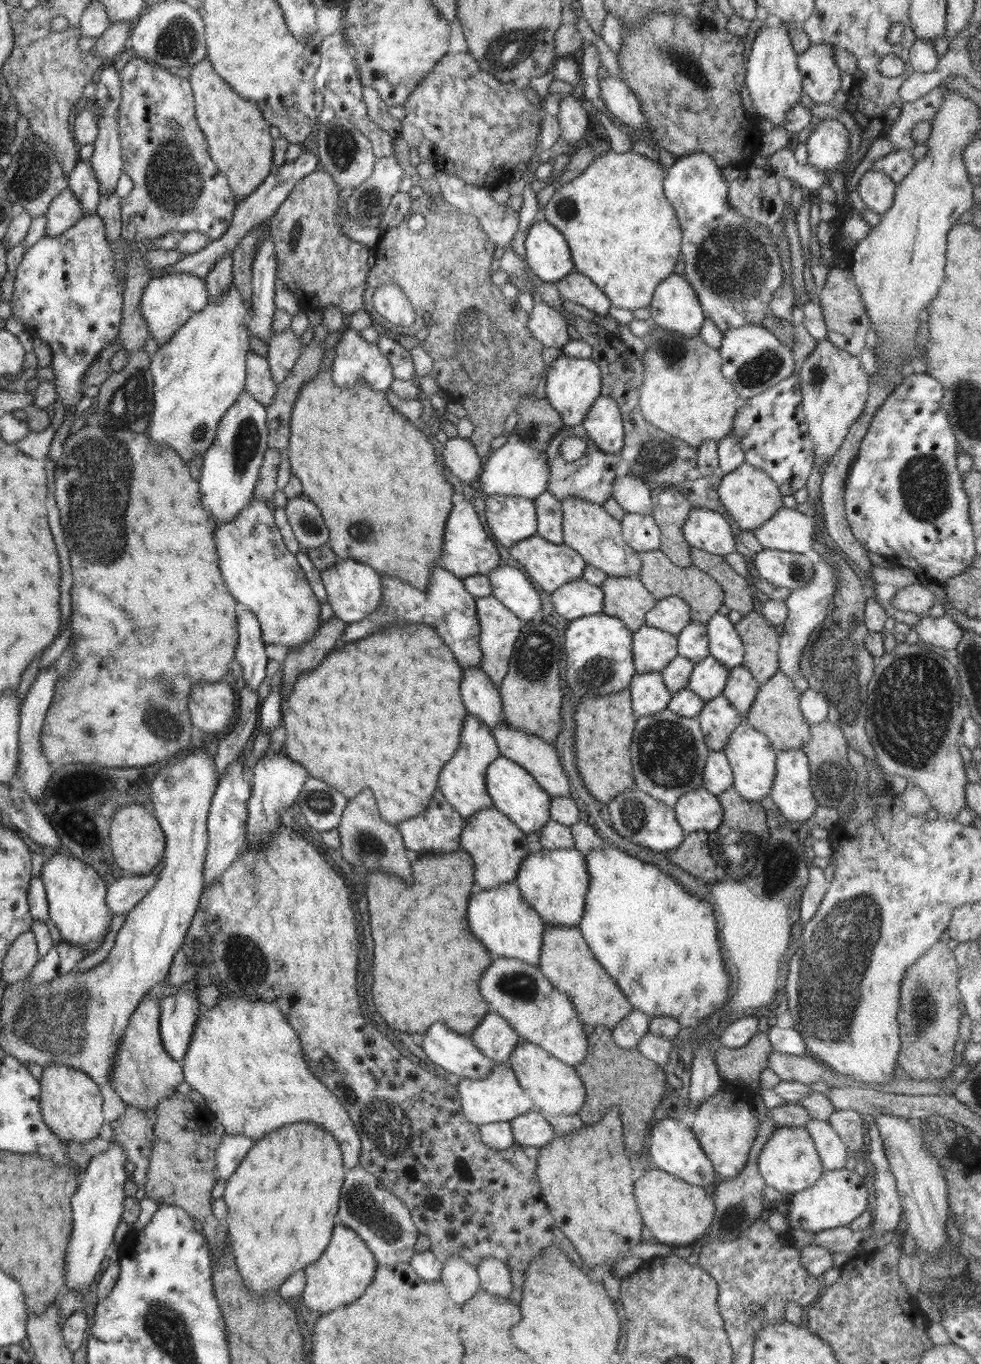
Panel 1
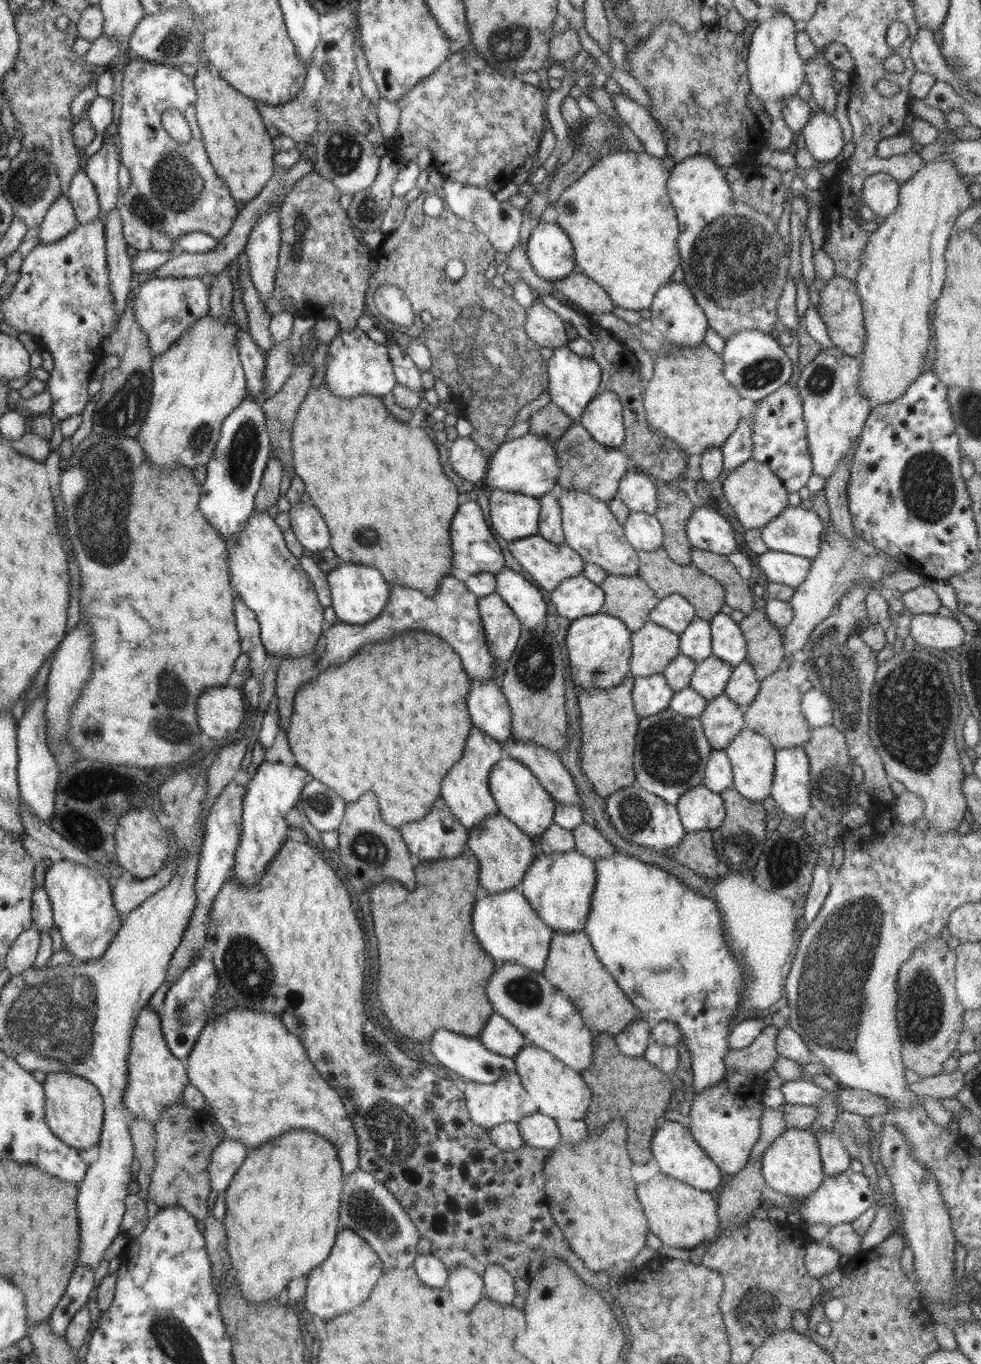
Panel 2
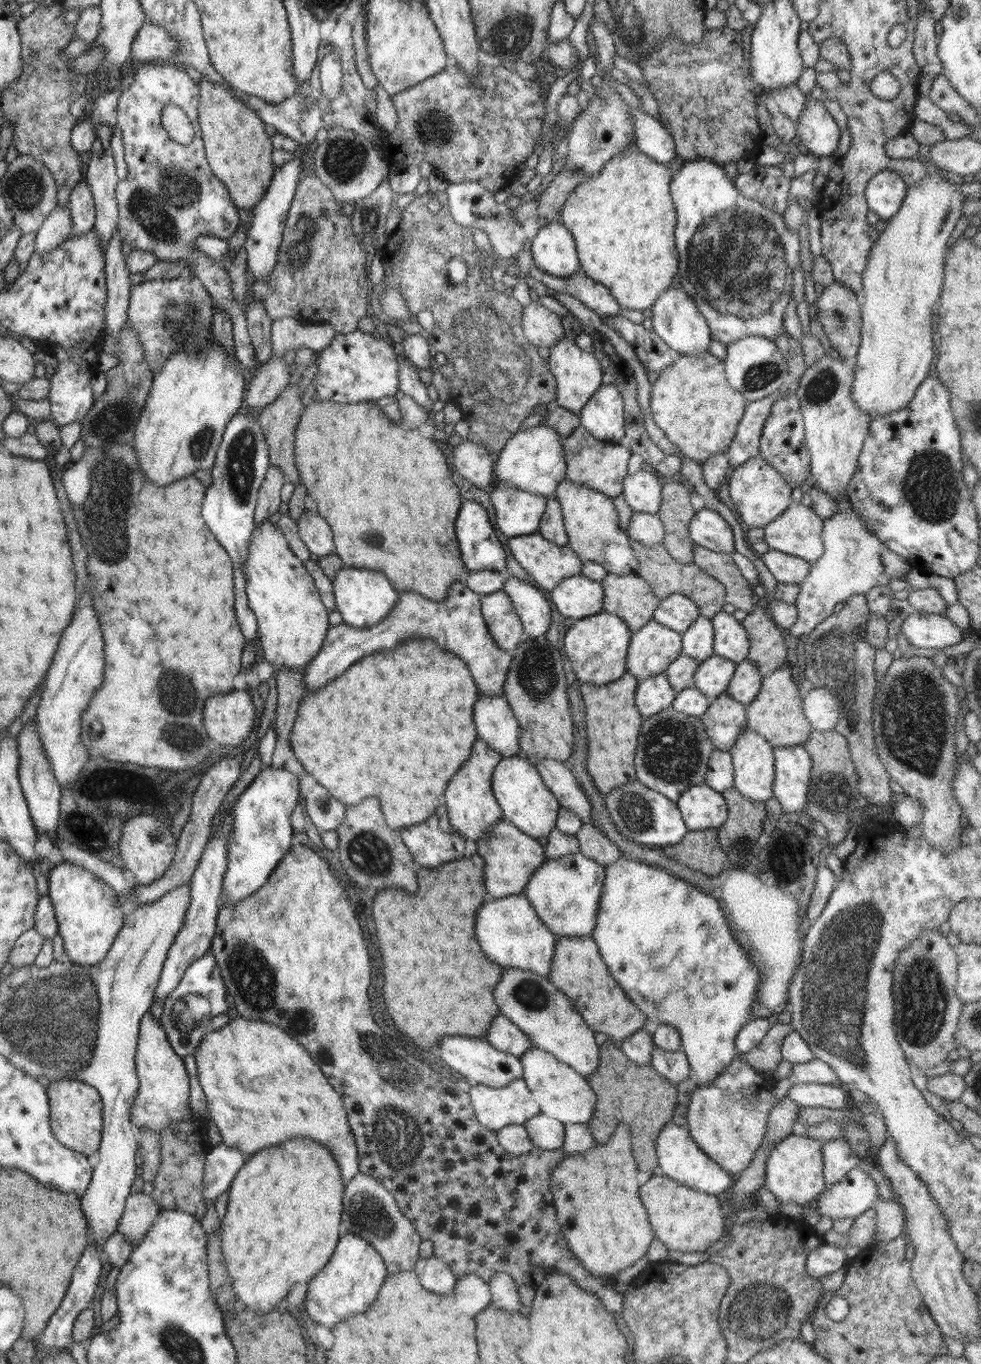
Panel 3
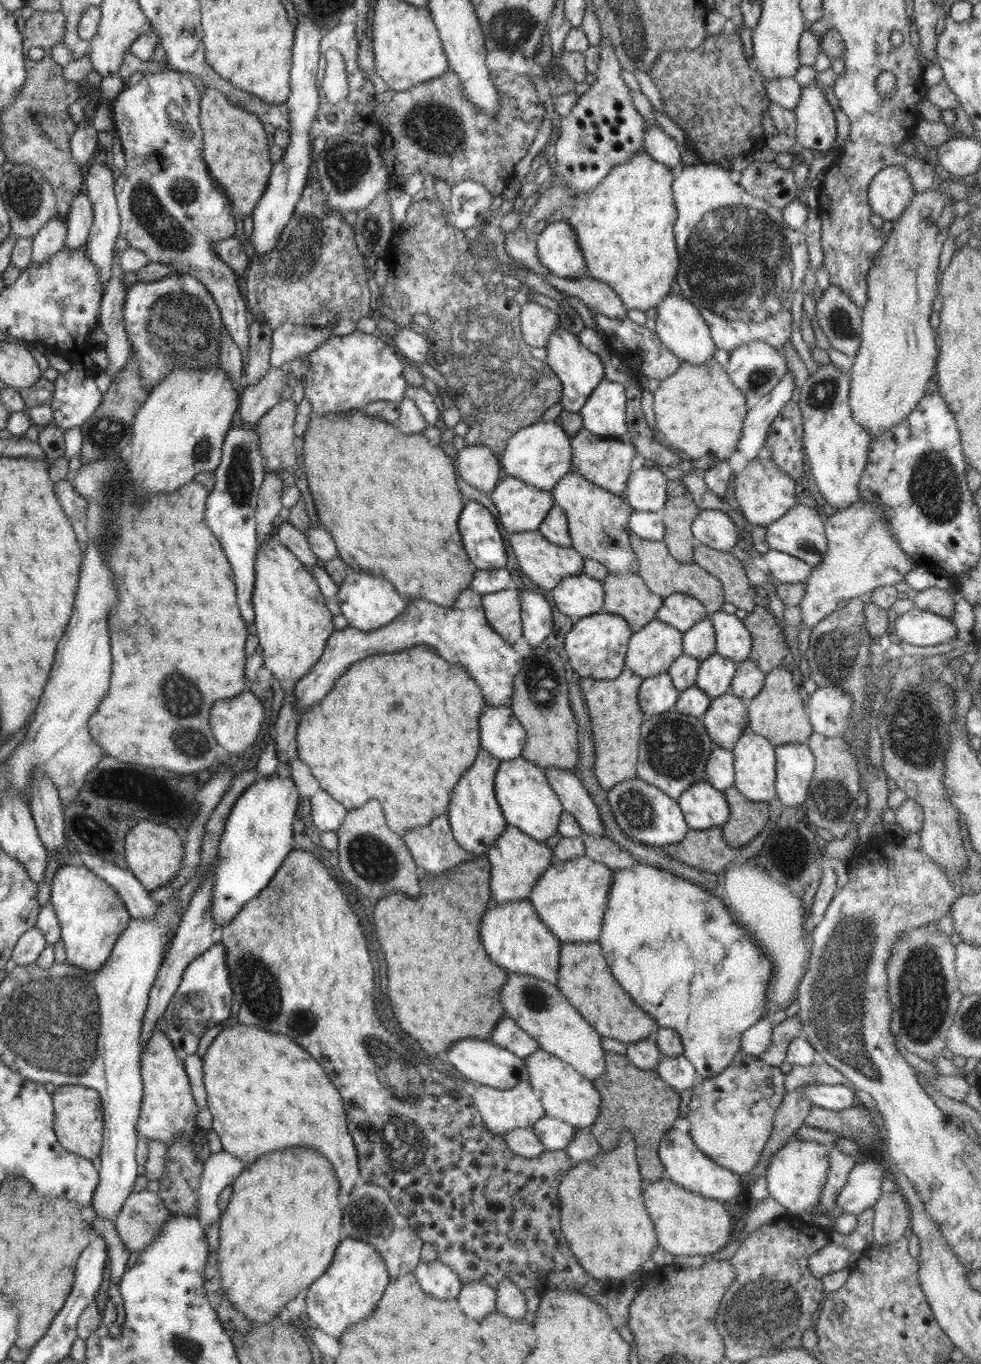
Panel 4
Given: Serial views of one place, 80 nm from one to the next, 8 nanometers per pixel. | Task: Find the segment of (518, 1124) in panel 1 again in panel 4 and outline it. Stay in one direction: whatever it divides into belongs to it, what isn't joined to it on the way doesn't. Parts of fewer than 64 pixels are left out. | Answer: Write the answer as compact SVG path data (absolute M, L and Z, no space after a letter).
M546 1115L538 1119L531 1127L548 1150L557 1151L566 1150L575 1130L578 1129L563 1120Z

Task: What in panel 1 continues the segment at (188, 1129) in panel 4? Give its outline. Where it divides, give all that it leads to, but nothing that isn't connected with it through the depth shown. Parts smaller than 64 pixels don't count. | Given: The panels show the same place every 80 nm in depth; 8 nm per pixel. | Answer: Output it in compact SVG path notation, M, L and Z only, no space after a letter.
M155 990L148 991L137 1004L128 1028L121 1036L115 1054L115 1065L111 1074L110 1086L120 1095L126 1105L140 1110L154 1108L158 1101L175 1093L176 1087L184 1082L181 1063L176 1062L163 1047L160 1034L160 995Z

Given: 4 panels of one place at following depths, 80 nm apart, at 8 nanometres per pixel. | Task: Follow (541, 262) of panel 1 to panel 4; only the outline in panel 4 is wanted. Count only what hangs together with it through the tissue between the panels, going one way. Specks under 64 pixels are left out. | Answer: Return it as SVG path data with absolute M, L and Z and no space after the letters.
M566 220L547 225L538 235L536 248L540 262L560 278L580 278L587 272L576 233Z

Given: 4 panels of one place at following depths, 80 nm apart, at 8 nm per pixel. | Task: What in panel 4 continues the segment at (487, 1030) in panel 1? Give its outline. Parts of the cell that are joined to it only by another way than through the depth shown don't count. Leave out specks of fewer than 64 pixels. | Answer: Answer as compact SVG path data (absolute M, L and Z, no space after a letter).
M507 1016L496 1023L491 1032L490 1042L500 1048L508 1049L521 1059L525 1059L534 1051L540 1049L536 1040L527 1032L524 1032L516 1024L516 1021Z

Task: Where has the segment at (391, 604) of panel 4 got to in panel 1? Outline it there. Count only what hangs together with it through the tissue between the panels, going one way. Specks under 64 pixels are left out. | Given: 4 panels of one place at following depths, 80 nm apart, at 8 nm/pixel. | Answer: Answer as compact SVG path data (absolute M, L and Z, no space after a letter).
M341 559L321 571L321 579L327 592L327 603L332 607L334 617L347 623L365 619L380 604L382 596L381 574L371 566L352 559Z

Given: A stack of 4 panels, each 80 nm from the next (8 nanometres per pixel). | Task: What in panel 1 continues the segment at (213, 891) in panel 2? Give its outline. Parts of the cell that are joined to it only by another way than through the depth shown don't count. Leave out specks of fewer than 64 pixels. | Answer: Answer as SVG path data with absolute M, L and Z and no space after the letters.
M242 756L231 762L217 782L207 816L208 846L204 865L202 892L216 884L216 880L232 864L238 853L247 848L247 802L251 795L251 783L242 777Z

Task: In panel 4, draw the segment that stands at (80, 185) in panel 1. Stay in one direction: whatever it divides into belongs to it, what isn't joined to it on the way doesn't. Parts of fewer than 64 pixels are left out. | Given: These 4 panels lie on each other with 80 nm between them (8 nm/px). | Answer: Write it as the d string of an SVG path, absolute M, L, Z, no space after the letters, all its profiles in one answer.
M82 190L72 200L71 208L65 220L65 246L69 251L86 245L92 225L93 210L88 196Z

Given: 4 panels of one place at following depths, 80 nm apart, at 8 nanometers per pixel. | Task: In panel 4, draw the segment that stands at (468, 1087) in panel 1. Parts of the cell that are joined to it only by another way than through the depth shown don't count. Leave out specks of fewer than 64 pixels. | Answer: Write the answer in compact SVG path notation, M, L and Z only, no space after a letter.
M529 1081L518 1083L514 1088L508 1090L477 1085L472 1093L472 1098L485 1126L496 1135L502 1136L517 1128L531 1127L545 1115L543 1106L537 1099Z

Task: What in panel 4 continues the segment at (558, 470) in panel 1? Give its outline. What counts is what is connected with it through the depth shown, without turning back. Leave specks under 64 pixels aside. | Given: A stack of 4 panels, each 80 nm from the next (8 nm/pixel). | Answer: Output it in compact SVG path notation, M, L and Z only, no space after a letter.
M582 428L572 437L571 466L577 474L587 478L592 484L620 496L625 491L627 480L631 474L631 462L637 454L635 446L628 440L628 436L618 439L598 437Z

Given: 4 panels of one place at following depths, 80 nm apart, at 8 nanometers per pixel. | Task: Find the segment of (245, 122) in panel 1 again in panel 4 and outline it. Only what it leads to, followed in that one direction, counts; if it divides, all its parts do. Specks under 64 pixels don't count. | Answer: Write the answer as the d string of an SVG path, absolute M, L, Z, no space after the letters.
M205 87L199 102L199 123L203 130L203 154L209 173L228 195L232 207L241 216L250 216L266 190L273 162L269 157L271 137L255 113L232 104L224 94Z

